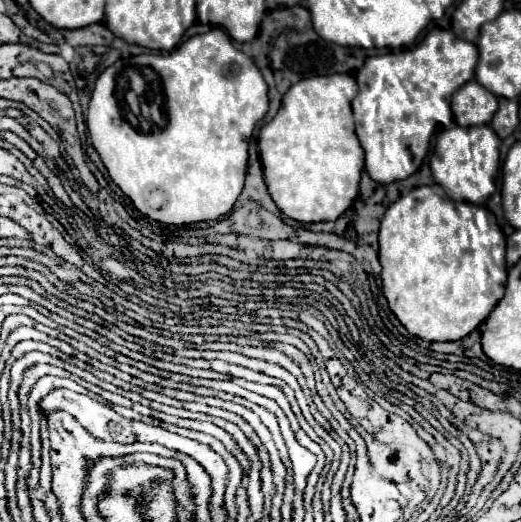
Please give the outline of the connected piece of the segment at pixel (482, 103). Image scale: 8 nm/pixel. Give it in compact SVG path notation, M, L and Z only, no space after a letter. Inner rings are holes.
M476 80L466 82L452 98L452 112L458 126L490 124L498 108L498 98Z

